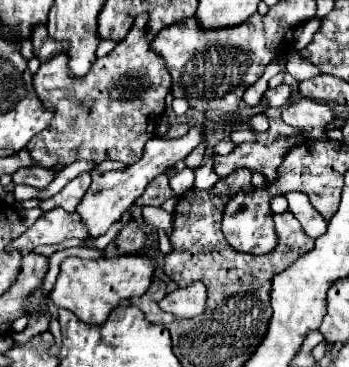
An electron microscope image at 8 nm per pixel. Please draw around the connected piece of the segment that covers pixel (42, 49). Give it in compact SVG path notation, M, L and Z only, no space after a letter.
M40 24L34 28L31 41L34 47L34 56L43 63L51 59L52 56L63 52L66 49L66 44L49 38L47 34L42 37L41 30L46 32L46 24Z

